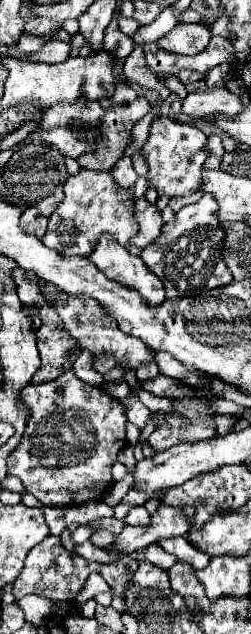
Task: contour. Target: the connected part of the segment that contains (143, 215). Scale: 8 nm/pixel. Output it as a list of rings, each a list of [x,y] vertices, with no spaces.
[[[144,196],[136,200],[136,220],[138,220],[138,234],[130,240],[130,246],[146,248],[152,244],[162,230],[162,216],[154,204],[150,204]]]

